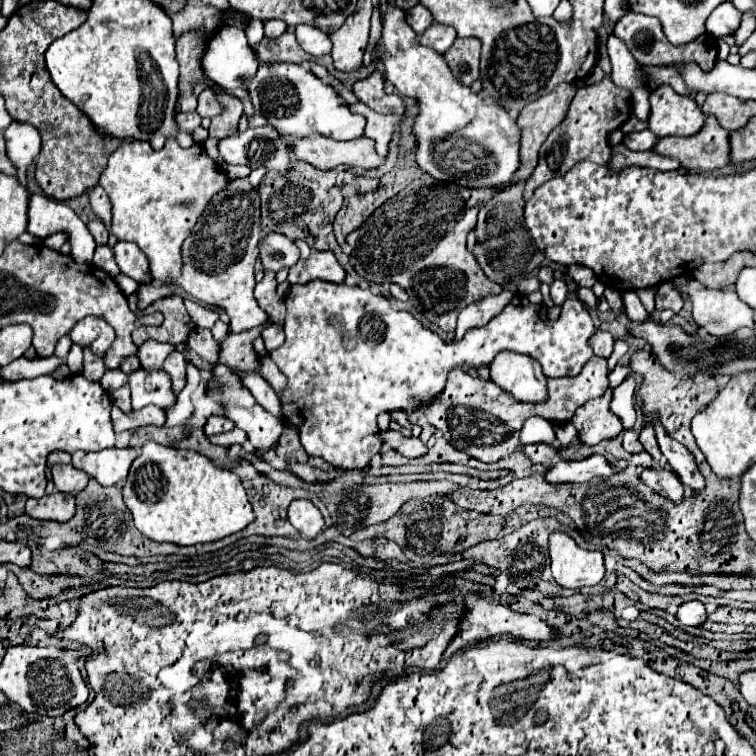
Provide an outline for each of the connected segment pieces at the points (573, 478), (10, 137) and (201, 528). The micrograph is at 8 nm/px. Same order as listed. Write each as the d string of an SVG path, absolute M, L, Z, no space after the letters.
M594 453L580 461L558 461L548 469L546 479L552 483L584 483L600 475L608 477L612 473L614 473L612 463L606 457Z
M12 121L12 125L4 131L4 137L6 137L8 159L12 161L12 165L18 171L18 181L24 185L26 169L40 151L38 129L34 129L32 125L26 125L26 123Z
M146 441L142 445L142 453L134 459L130 467L130 473L122 487L122 495L124 495L126 507L132 513L134 525L138 527L140 533L144 533L154 541L170 541L176 545L196 545L196 543L218 541L230 533L244 529L254 519L252 505L248 503L246 491L240 479L232 471L216 467L212 459L208 459L198 451L166 447L156 441Z

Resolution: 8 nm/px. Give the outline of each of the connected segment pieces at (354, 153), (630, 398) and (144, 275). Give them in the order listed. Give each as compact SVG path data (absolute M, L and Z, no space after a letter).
M318 133L302 137L298 141L290 139L294 155L318 169L334 169L336 165L348 165L358 169L378 169L386 163L384 157L376 153L376 143L368 137L358 137L350 141L326 139Z
M630 371L624 383L620 383L614 389L614 397L610 403L610 409L622 419L624 429L630 429L636 421L636 409L634 409L634 389L636 389L636 373Z
M118 241L114 247L114 257L120 267L120 273L132 277L138 283L152 283L146 255L138 249L138 245Z

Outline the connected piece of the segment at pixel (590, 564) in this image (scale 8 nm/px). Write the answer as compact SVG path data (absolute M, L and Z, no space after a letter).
M554 531L548 537L548 549L550 549L550 567L552 567L552 577L556 579L558 585L562 587L570 587L570 589L578 589L578 587L592 587L596 585L602 577L604 577L604 559L602 559L602 551L588 551L576 545L576 541L566 535L564 531Z

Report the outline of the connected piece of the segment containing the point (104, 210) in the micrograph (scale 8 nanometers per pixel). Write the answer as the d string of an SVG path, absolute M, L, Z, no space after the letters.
M98 185L98 187L90 189L88 195L90 195L92 211L94 211L106 225L110 225L110 219L112 219L112 203L110 203L110 197L106 195L106 191Z

